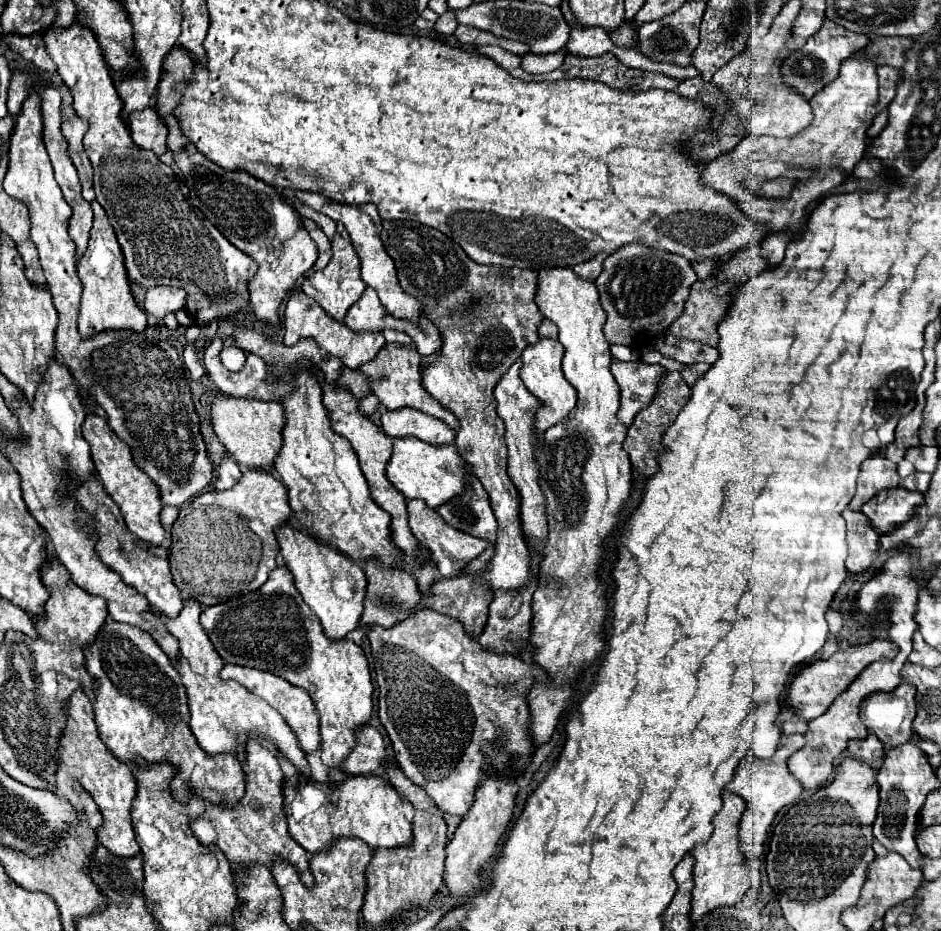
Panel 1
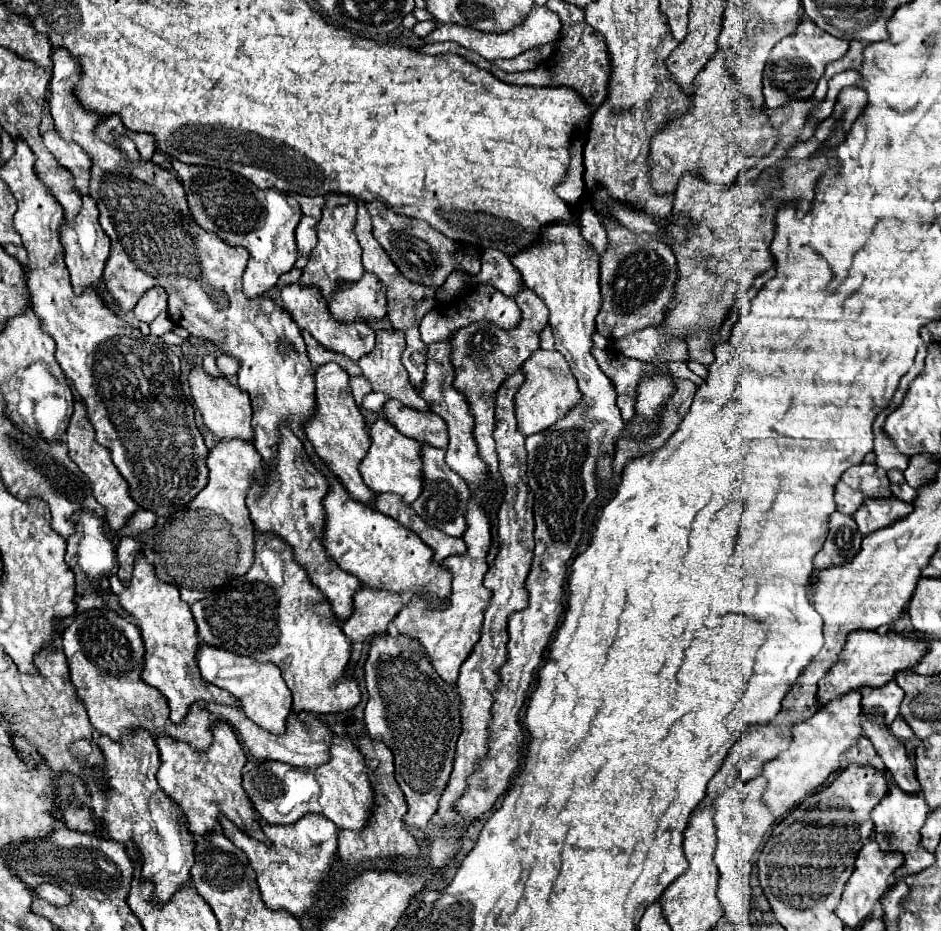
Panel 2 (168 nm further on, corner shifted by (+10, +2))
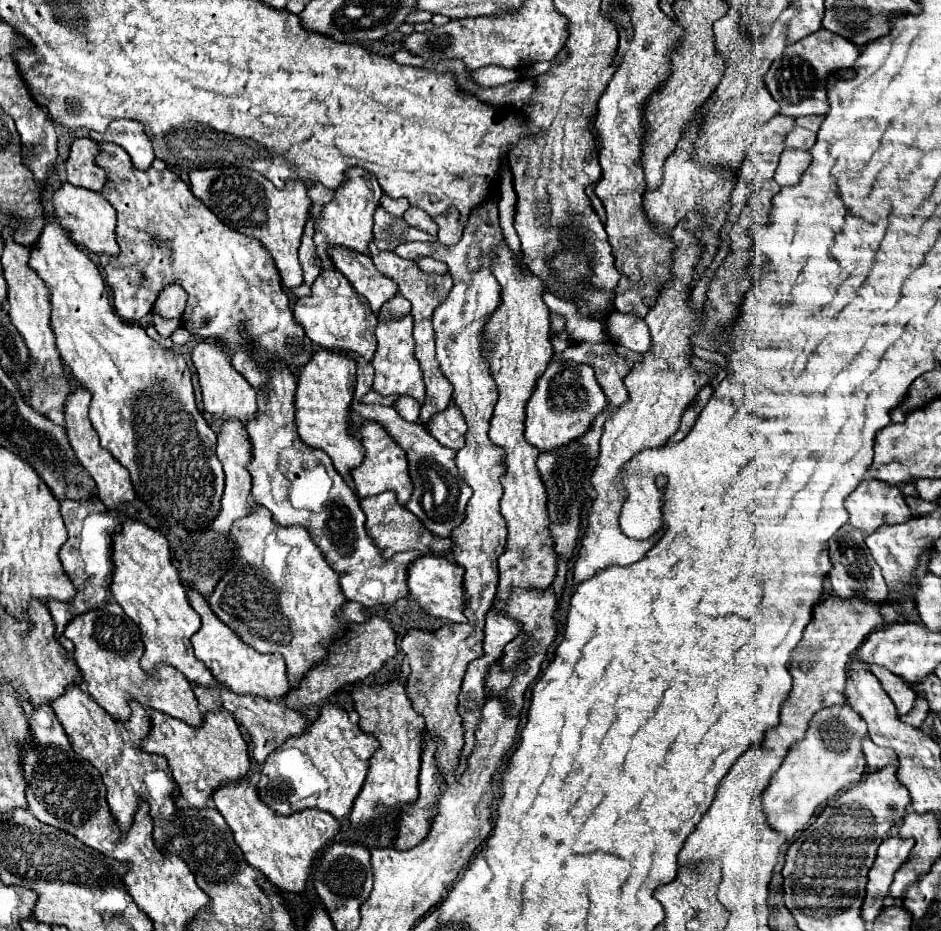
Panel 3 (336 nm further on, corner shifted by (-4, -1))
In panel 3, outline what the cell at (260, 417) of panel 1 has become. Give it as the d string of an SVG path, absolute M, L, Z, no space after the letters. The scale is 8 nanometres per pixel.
M202 341L192 347L192 361L200 377L200 387L202 387L202 401L204 409L222 421L242 421L248 423L256 419L258 411L258 391L232 367L230 355L222 343L212 343L212 341Z

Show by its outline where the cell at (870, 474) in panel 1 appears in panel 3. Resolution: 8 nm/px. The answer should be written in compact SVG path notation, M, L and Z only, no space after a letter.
M864 479L848 497L846 509L850 523L866 533L872 533L884 523L904 523L912 517L900 487L884 483L880 479Z

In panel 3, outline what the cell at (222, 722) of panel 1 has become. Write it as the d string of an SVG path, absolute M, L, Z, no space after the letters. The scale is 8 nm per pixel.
M126 521L124 523L122 531L118 535L114 535L114 573L112 573L110 591L112 591L112 597L116 599L116 603L126 611L126 615L132 621L138 623L138 627L142 631L142 641L144 641L146 651L144 651L144 657L142 657L140 665L148 675L152 675L156 671L156 665L166 663L166 665L176 667L194 685L202 685L202 687L208 687L208 689L216 687L216 679L212 677L212 673L194 655L190 639L192 639L192 635L198 633L202 621L200 621L200 615L190 607L186 589L180 583L178 571L170 561L168 541L160 531L154 531L154 529L150 529L150 527L146 527L144 523L138 523L138 521Z

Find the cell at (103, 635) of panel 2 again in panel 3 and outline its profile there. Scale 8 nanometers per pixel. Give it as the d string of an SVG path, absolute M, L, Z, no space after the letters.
M108 603L104 609L92 609L84 615L74 617L72 623L68 623L64 635L76 647L74 659L82 671L86 691L116 721L124 723L130 719L130 701L134 699L148 713L162 711L188 723L190 727L202 727L204 711L200 709L192 685L188 683L188 679L184 679L184 675L180 675L180 671L174 671L174 667L168 665L160 665L156 677L148 677L142 671L140 659L144 655L144 643L140 627L136 627L136 623L128 619L128 615L116 603Z

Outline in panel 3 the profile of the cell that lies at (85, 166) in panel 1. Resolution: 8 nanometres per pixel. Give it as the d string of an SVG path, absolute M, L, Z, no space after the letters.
M74 139L70 147L70 155L66 161L68 183L92 191L100 191L106 183L106 171L94 163L94 155L98 145L92 139Z

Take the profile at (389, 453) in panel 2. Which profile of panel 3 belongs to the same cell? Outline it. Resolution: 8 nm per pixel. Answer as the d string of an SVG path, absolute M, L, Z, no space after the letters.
M366 423L358 431L358 437L362 439L364 447L366 447L366 457L364 457L362 465L352 469L352 479L354 479L358 497L370 497L370 495L378 495L378 493L392 489L392 491L396 491L400 503L406 505L408 499L412 499L412 489L414 489L412 479L408 475L406 451L402 447L398 447L398 443L392 439L392 435L384 427L380 427L380 423Z

